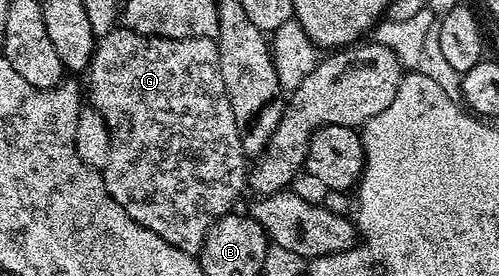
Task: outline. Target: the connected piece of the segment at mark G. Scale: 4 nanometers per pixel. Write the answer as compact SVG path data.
M114 26L106 36L96 41L93 57L87 69L89 76L88 103L101 115L107 124L111 150L107 154L107 162L103 169L105 189L127 210L127 214L139 226L151 230L163 238L171 246L190 254L197 254L205 241L209 228L220 216L230 215L233 203L247 188L247 157L241 149L241 135L235 122L235 114L231 114L231 102L227 98L227 90L223 86L223 74L219 66L219 50L216 39L207 36L188 36L187 38L167 38L166 36L144 36L124 26Z

